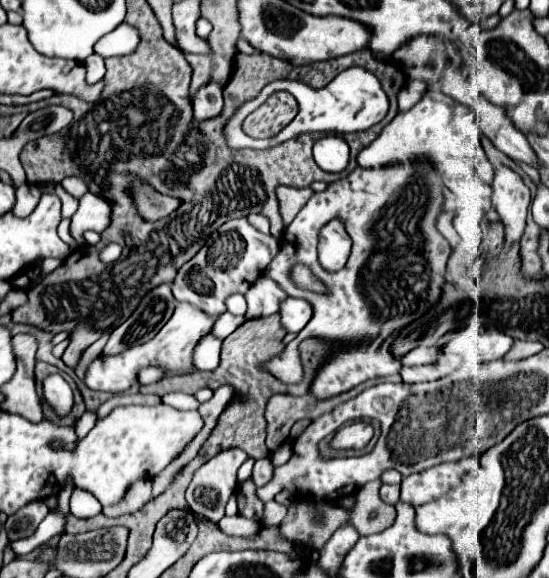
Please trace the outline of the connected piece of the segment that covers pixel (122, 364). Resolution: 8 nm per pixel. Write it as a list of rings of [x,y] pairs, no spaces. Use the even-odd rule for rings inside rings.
[[[177,302],[175,314],[153,340],[149,340],[147,344],[141,344],[141,346],[133,346],[133,348],[125,350],[123,354],[101,356],[95,362],[91,362],[91,366],[87,368],[87,374],[85,374],[85,384],[91,390],[99,390],[99,392],[125,392],[135,384],[139,370],[145,366],[163,366],[171,374],[191,372],[193,370],[193,364],[191,364],[193,348],[207,332],[211,332],[213,324],[215,324],[213,316],[201,312],[199,308],[195,308],[187,302]]]

